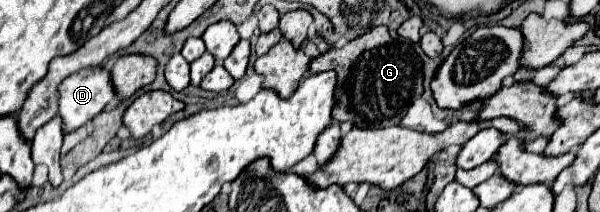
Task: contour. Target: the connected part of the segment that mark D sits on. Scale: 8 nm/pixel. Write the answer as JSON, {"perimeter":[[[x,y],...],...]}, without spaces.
{"perimeter":[[[99,65],[69,75],[61,83],[59,93],[59,115],[63,117],[65,133],[91,121],[117,95],[111,81],[111,69]]]}

